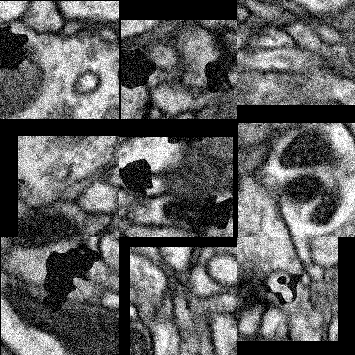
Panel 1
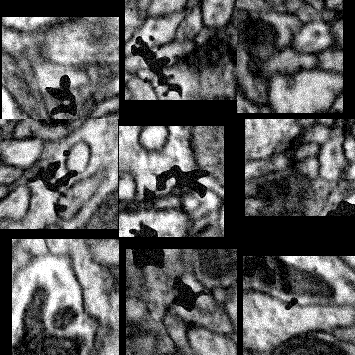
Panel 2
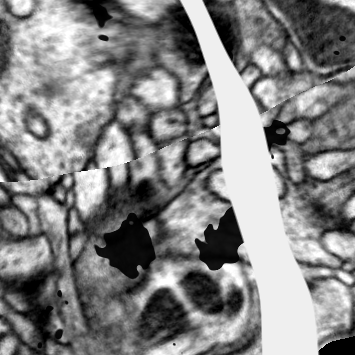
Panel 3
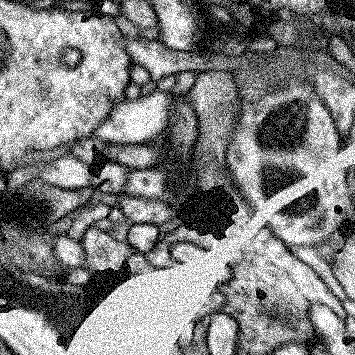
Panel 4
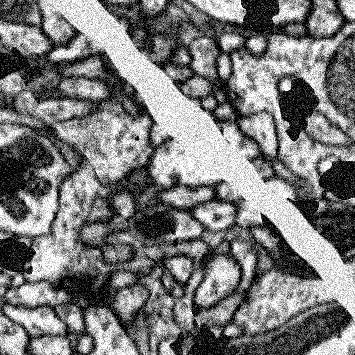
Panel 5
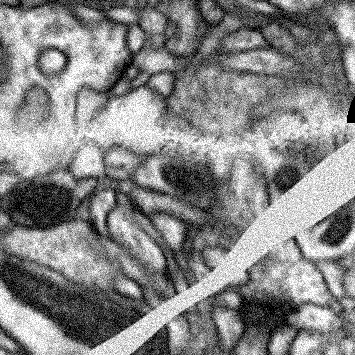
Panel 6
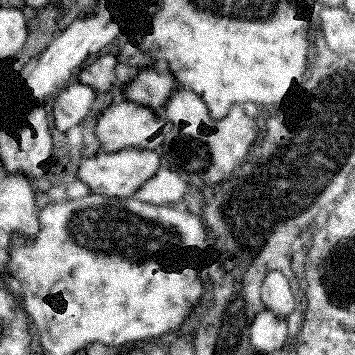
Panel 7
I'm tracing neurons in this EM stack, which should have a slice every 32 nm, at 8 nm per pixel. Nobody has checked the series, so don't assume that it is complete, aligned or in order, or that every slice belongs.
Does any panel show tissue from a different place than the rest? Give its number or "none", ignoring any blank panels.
7

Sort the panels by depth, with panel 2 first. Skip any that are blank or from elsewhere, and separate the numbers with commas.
2, 5, 6, 1, 3, 4

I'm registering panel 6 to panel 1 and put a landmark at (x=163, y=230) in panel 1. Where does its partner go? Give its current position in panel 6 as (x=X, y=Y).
(x=165, y=196)

